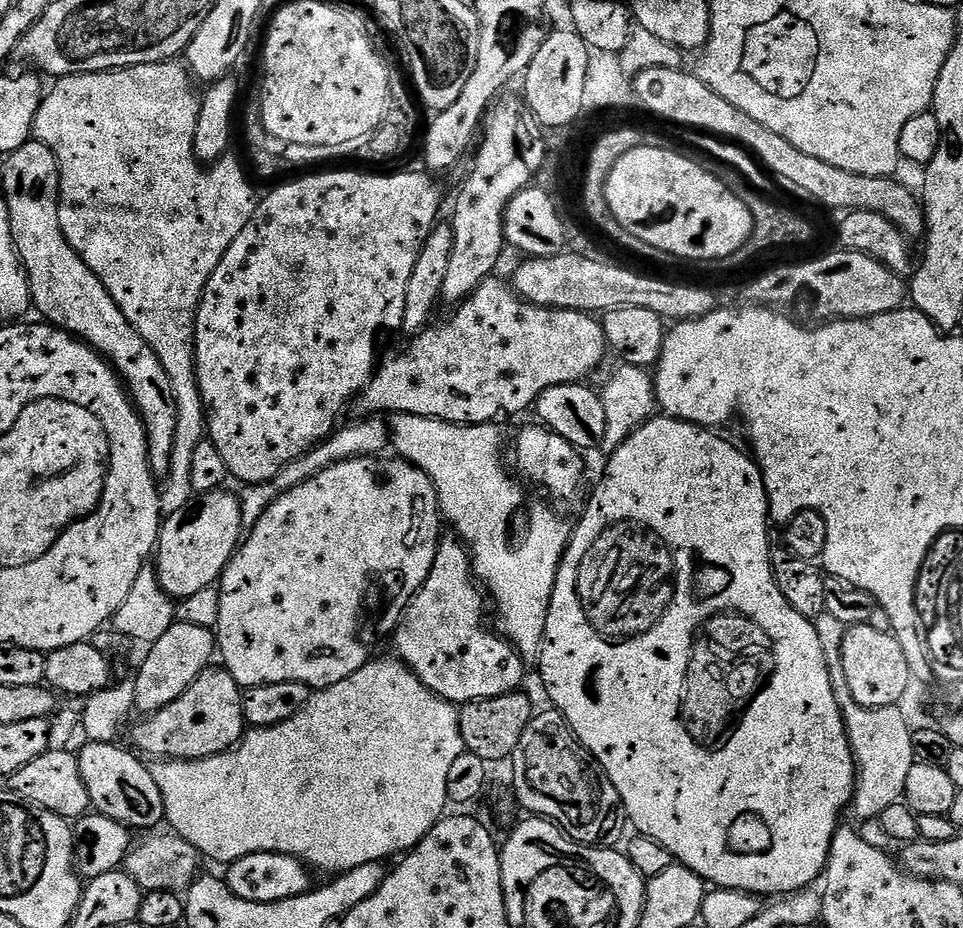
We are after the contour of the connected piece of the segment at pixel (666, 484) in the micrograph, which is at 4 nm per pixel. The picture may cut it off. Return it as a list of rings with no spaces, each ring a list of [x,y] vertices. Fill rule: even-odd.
[[[657,414],[644,423],[641,428],[634,430],[618,450],[614,450],[607,457],[608,465],[604,468],[605,480],[592,492],[592,497],[588,500],[588,505],[584,508],[584,517],[572,529],[572,539],[568,541],[568,548],[564,551],[564,557],[560,563],[560,569],[556,575],[556,581],[552,587],[552,601],[548,607],[548,617],[546,618],[546,630],[544,631],[544,643],[540,646],[540,680],[544,683],[544,688],[548,691],[548,696],[552,699],[551,707],[555,711],[562,713],[566,722],[571,726],[572,733],[582,742],[582,746],[594,759],[602,766],[602,770],[614,782],[614,790],[624,803],[624,815],[636,827],[635,831],[641,836],[650,838],[666,850],[670,850],[675,863],[686,866],[694,870],[704,879],[705,885],[717,888],[729,888],[739,892],[776,892],[772,894],[787,894],[789,892],[799,892],[801,888],[815,885],[824,875],[824,870],[828,866],[828,855],[832,839],[836,829],[841,827],[842,820],[840,815],[853,803],[853,796],[856,792],[857,784],[857,762],[848,741],[847,726],[844,725],[843,711],[838,706],[835,698],[834,689],[830,682],[830,672],[826,666],[826,655],[822,650],[822,645],[818,640],[818,630],[813,621],[807,620],[778,590],[778,582],[772,573],[772,548],[768,544],[768,524],[770,525],[770,513],[768,510],[768,491],[764,485],[764,479],[760,473],[760,467],[756,465],[755,459],[747,451],[735,448],[728,440],[722,437],[711,428],[702,428],[698,424],[691,424],[685,420],[680,420],[676,416],[665,416]]]

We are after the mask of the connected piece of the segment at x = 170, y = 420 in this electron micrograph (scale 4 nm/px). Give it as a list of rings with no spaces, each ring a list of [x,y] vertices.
[[[29,142],[11,153],[6,163],[2,202],[8,207],[12,241],[24,273],[28,275],[32,308],[40,311],[44,315],[41,317],[53,328],[60,328],[89,344],[116,369],[136,411],[144,420],[152,474],[157,478],[167,477],[176,429],[174,386],[170,386],[170,378],[166,370],[162,370],[158,354],[154,354],[146,338],[126,322],[126,314],[118,310],[98,274],[94,274],[94,270],[82,262],[74,246],[66,242],[66,234],[62,234],[58,222],[60,167],[54,158],[54,150],[39,142]]]

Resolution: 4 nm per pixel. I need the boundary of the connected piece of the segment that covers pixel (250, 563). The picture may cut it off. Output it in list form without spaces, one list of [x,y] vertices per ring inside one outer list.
[[[355,456],[353,460],[343,460],[326,470],[322,470],[314,478],[294,486],[286,494],[282,494],[271,504],[258,518],[258,522],[251,525],[246,539],[232,555],[231,562],[226,570],[220,575],[218,591],[220,605],[218,606],[218,622],[214,629],[216,634],[216,647],[218,656],[223,667],[227,668],[241,689],[253,688],[254,686],[266,686],[274,682],[302,682],[313,690],[338,686],[338,682],[350,678],[370,659],[368,648],[360,637],[360,611],[364,608],[364,595],[368,592],[368,583],[372,576],[396,575],[400,579],[400,585],[396,588],[396,596],[401,602],[407,602],[415,596],[417,590],[426,582],[426,578],[432,573],[436,551],[440,548],[442,533],[440,524],[440,501],[436,499],[436,488],[432,480],[420,468],[399,458],[385,459],[377,462],[366,456]]]

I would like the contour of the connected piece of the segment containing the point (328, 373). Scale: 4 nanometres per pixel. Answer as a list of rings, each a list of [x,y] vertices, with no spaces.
[[[427,171],[420,172],[396,172],[393,176],[371,176],[368,172],[320,172],[317,176],[304,176],[301,180],[292,180],[289,184],[280,184],[268,197],[261,199],[254,210],[254,218],[246,222],[242,229],[242,234],[234,238],[234,243],[230,245],[230,250],[222,254],[222,262],[218,262],[218,270],[210,274],[210,282],[206,282],[206,290],[200,296],[200,305],[196,311],[196,377],[200,393],[204,399],[204,411],[206,413],[206,436],[214,446],[218,446],[218,454],[222,454],[226,462],[226,470],[233,481],[241,480],[241,485],[261,484],[270,482],[284,467],[290,462],[294,462],[298,457],[305,456],[309,450],[315,448],[322,440],[328,439],[338,427],[340,415],[344,412],[344,407],[352,399],[359,397],[363,393],[365,386],[371,381],[378,367],[378,356],[376,360],[376,339],[380,332],[392,332],[403,329],[404,315],[406,314],[406,286],[410,286],[410,274],[414,274],[414,266],[418,262],[418,254],[422,254],[422,246],[430,238],[433,228],[438,223],[436,215],[440,212],[440,188],[435,184],[433,177]]]

